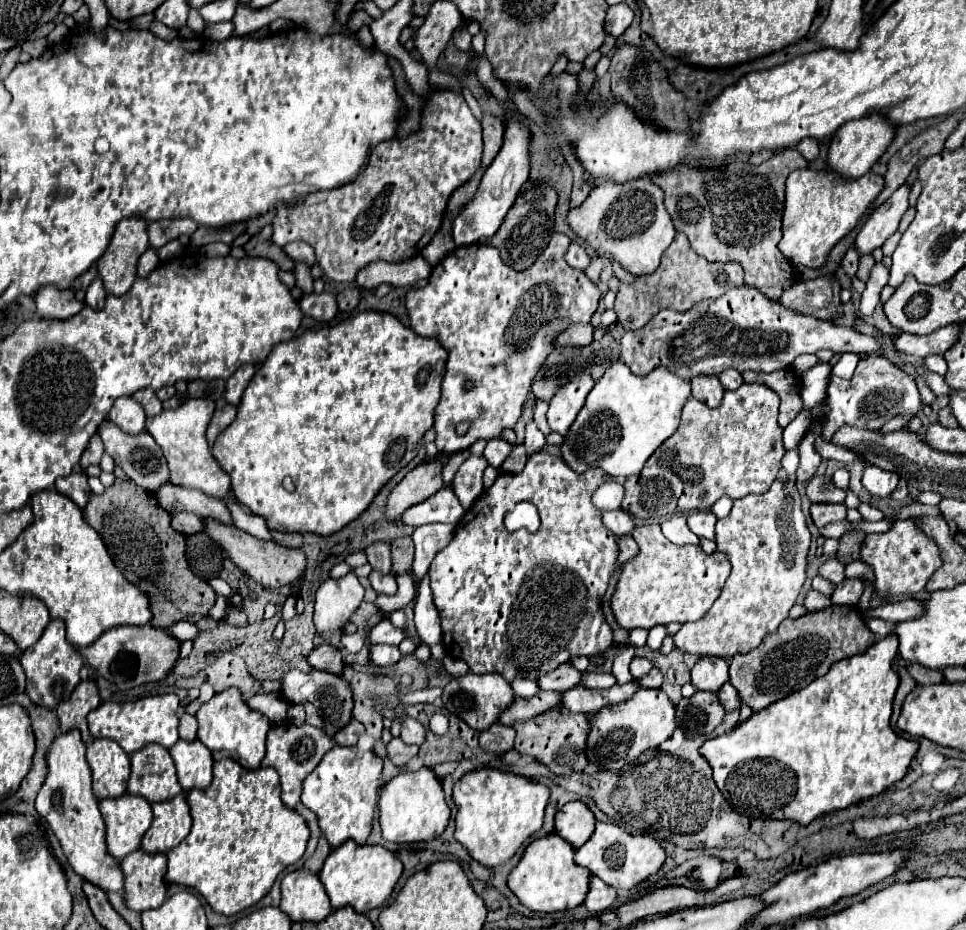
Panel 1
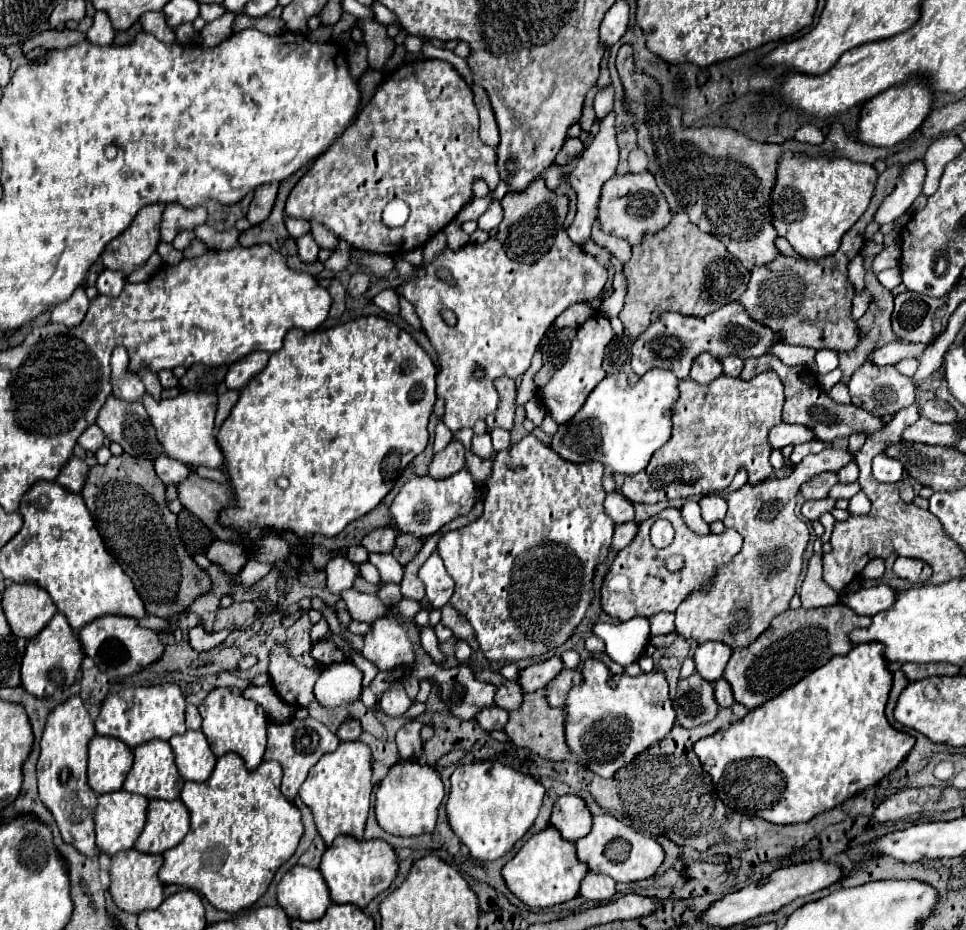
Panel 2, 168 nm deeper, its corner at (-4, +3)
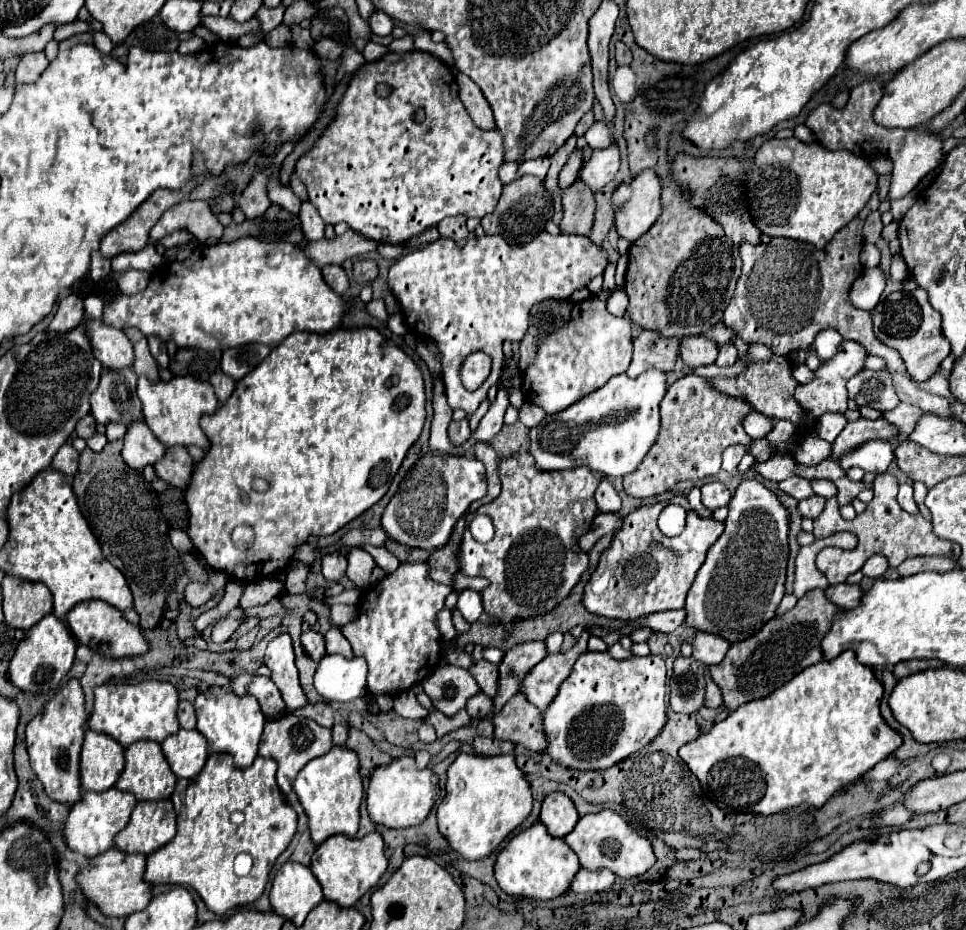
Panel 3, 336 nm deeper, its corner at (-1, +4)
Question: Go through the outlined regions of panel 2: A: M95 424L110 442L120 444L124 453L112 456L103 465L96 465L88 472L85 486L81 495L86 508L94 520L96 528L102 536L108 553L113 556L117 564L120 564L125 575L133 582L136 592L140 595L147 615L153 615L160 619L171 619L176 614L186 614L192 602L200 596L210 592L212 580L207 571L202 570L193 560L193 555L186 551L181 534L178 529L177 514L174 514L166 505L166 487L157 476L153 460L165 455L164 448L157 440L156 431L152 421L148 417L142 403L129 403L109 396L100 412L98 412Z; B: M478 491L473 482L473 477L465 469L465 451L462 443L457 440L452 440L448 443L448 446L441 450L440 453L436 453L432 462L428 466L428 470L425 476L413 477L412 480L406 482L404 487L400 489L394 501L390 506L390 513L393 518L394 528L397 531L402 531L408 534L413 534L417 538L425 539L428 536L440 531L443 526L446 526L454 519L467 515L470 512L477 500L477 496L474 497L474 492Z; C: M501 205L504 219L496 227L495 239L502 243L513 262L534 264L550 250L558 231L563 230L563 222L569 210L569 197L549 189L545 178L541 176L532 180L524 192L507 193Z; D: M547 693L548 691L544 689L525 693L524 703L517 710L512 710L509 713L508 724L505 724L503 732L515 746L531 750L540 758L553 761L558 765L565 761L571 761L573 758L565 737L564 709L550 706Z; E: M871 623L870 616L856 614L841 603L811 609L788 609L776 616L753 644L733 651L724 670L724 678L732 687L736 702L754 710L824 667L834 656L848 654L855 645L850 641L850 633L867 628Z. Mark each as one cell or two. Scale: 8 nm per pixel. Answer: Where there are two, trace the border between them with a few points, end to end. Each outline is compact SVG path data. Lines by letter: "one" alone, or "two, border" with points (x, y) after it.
A: two, border (124, 453), (142, 456), (152, 461)
B: two, border (464, 469), (462, 468), (443, 479), (435, 479), (430, 475), (425, 476)
C: one
D: one
E: one

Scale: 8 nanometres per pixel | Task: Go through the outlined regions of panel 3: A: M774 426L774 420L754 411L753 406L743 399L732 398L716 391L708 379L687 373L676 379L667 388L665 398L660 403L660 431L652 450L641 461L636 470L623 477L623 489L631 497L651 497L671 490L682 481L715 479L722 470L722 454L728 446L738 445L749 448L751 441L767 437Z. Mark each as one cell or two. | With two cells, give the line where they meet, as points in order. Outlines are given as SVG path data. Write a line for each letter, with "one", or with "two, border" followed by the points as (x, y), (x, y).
A: two, border (753, 411), (740, 423), (751, 440)

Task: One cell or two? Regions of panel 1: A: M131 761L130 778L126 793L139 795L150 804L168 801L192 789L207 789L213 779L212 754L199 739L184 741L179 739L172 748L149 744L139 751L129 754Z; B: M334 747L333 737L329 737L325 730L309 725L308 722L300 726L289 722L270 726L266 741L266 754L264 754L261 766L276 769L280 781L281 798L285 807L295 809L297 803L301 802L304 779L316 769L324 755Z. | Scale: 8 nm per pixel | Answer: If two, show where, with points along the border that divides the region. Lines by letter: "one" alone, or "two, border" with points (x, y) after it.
A: two, border (168, 748), (167, 750), (173, 761), (177, 780), (183, 791)
B: one

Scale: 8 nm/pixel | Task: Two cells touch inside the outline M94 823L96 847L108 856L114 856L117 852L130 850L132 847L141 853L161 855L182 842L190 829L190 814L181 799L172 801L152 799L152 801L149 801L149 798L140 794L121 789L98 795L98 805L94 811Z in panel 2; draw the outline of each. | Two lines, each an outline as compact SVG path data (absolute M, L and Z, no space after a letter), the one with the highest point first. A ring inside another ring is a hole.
M123 789L98 795L98 805L94 811L96 847L108 856L114 856L117 852L134 847L146 824L148 805L149 798Z
M152 799L146 824L134 848L141 853L164 854L180 844L189 829L190 814L181 799Z

